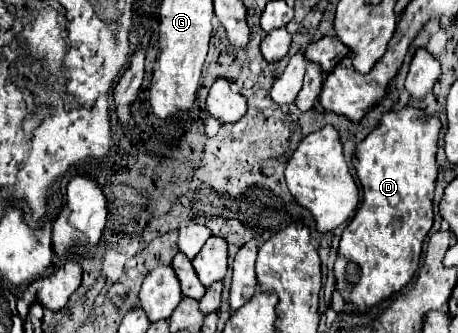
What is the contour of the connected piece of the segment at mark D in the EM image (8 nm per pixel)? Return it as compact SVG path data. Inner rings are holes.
M412 106L402 108L400 112L388 112L382 116L380 126L356 146L352 158L358 180L362 184L362 206L358 208L352 222L342 232L338 256L334 262L336 288L348 304L356 306L356 314L370 312L376 304L384 302L392 294L400 292L414 276L420 264L422 244L432 228L434 218L434 182L438 176L436 152L438 152L438 134L441 122L437 117L427 116Z

